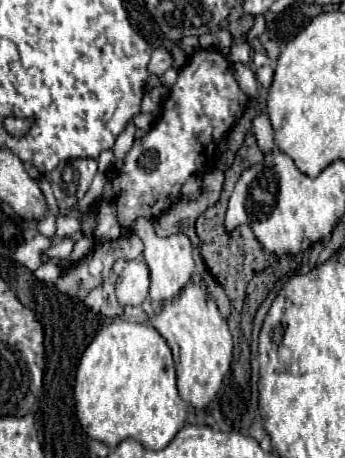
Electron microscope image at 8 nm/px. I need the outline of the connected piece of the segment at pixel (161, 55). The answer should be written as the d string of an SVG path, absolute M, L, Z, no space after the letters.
M154 49L152 51L152 59L150 59L150 63L148 63L148 71L152 73L152 75L162 75L168 67L172 67L172 57L170 57L170 53L166 51L166 49Z

